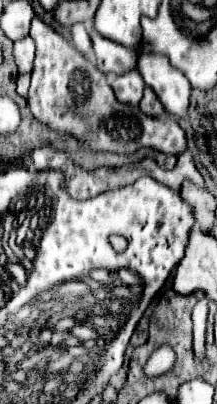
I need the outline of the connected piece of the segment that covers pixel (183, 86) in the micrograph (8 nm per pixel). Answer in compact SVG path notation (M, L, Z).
M139 54L139 74L143 76L145 84L155 90L161 104L167 112L175 114L177 118L185 118L189 110L189 96L191 96L191 82L171 66L169 58L161 54Z

